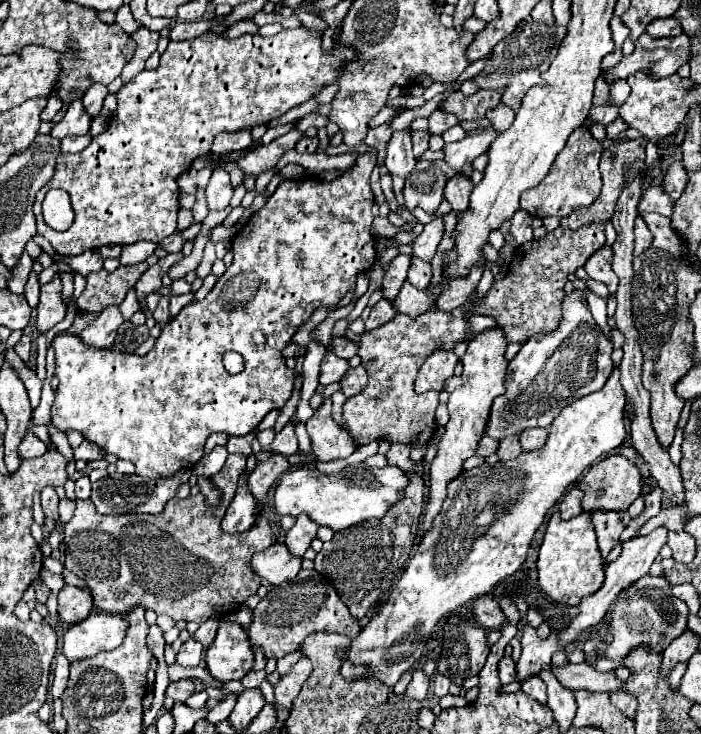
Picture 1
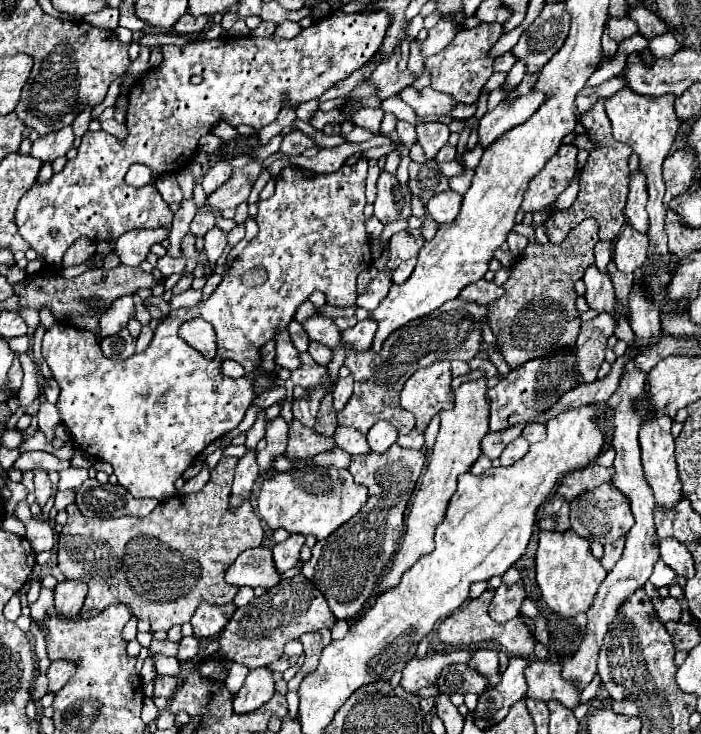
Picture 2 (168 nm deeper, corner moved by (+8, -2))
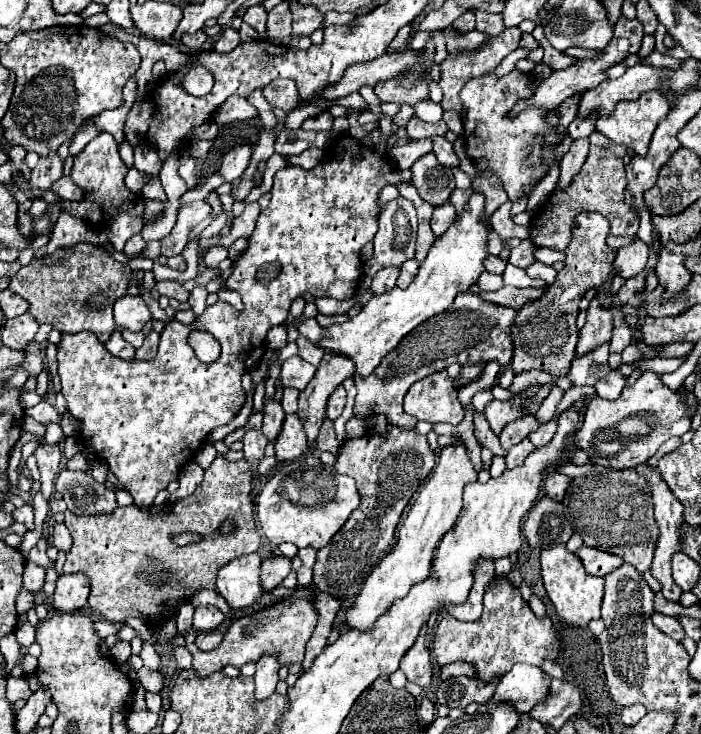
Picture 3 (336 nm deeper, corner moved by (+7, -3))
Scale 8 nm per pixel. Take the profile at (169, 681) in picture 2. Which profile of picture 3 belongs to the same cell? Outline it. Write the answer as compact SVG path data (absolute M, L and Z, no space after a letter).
M146 666L138 670L138 682L146 688L146 692L156 692L160 694L164 688L164 676L160 672L152 672Z

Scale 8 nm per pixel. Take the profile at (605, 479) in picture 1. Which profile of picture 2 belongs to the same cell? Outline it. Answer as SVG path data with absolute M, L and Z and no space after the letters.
M587 465L583 469L577 469L575 473L569 473L567 477L561 479L557 493L565 499L565 501L573 501L575 497L579 497L583 491L587 489L595 489L601 483L611 481L611 473L613 469L609 467L601 467L601 465Z

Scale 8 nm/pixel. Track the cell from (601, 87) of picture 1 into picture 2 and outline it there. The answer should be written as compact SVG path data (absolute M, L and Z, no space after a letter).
M597 101L595 107L583 115L583 127L587 129L589 133L589 139L597 145L585 167L583 167L583 173L581 173L581 183L579 183L579 195L575 199L575 203L565 209L565 211L555 211L549 215L549 219L545 221L547 225L547 237L549 237L549 243L561 243L567 233L571 229L575 229L585 217L593 217L597 223L599 223L599 237L603 241L613 241L619 233L621 233L621 227L625 225L625 199L627 199L627 181L629 181L629 167L627 167L627 159L629 155L633 153L633 149L625 143L619 143L613 139L611 135L611 123L605 115L605 107L603 107L605 101Z

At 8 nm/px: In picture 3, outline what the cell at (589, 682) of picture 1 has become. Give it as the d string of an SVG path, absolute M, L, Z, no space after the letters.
M514 664L496 686L496 694L490 702L506 700L516 706L518 712L530 712L532 706L544 702L548 696L552 678L530 664Z

